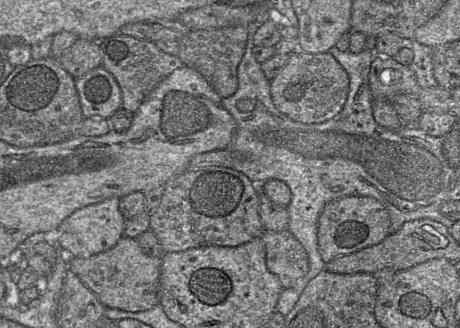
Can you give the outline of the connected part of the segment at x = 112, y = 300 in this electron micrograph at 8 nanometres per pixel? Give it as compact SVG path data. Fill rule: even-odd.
M123 236L111 249L89 258L70 257L68 270L109 309L128 312L149 310L159 303L161 258L144 254L136 239Z

